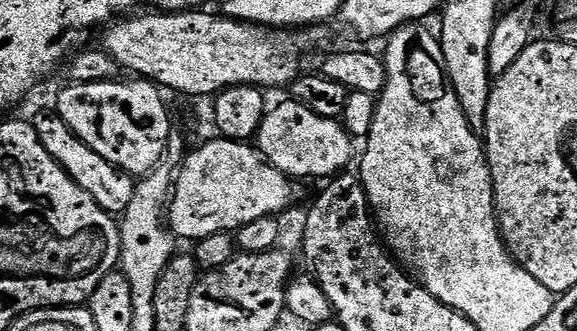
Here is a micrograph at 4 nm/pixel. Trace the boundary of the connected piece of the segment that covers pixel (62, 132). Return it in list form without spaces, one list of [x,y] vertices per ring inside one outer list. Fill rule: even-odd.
[[[54,110],[37,112],[33,122],[37,137],[41,137],[41,145],[49,149],[49,157],[53,157],[53,161],[57,161],[57,165],[61,165],[61,169],[65,169],[65,173],[69,173],[69,177],[73,177],[73,181],[77,181],[77,185],[81,185],[81,189],[85,189],[85,193],[89,193],[89,197],[101,205],[101,209],[116,217],[122,216],[123,211],[129,209],[136,184],[132,176],[105,161],[101,153],[93,153],[93,149],[89,149],[89,145],[85,145],[85,141],[81,141],[81,137],[77,137],[77,133],[73,133],[73,129],[69,129],[69,125],[65,125],[63,118]]]

